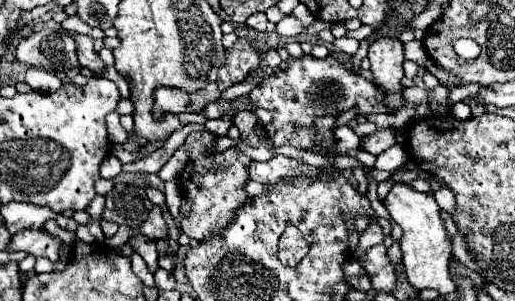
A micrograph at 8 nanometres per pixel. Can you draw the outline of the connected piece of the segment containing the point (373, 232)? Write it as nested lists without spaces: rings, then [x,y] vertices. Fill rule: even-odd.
[[[371,222],[367,228],[365,228],[365,232],[361,234],[361,238],[359,238],[359,246],[357,246],[357,250],[355,250],[355,260],[359,260],[361,262],[361,256],[363,256],[363,250],[365,248],[369,248],[369,246],[373,246],[373,244],[381,244],[383,242],[383,228],[377,224],[377,222]]]

